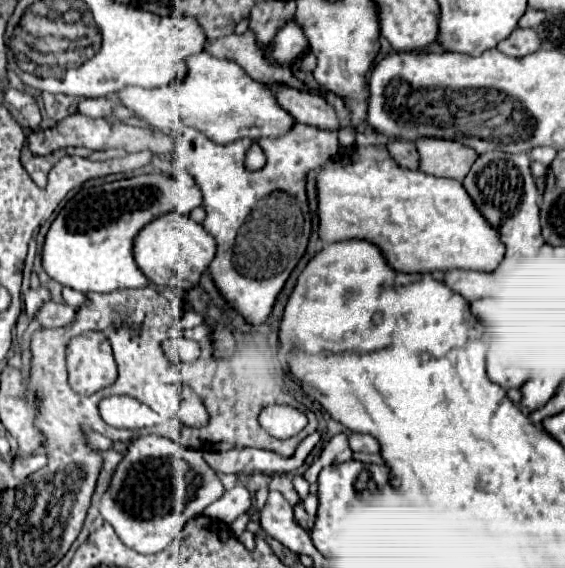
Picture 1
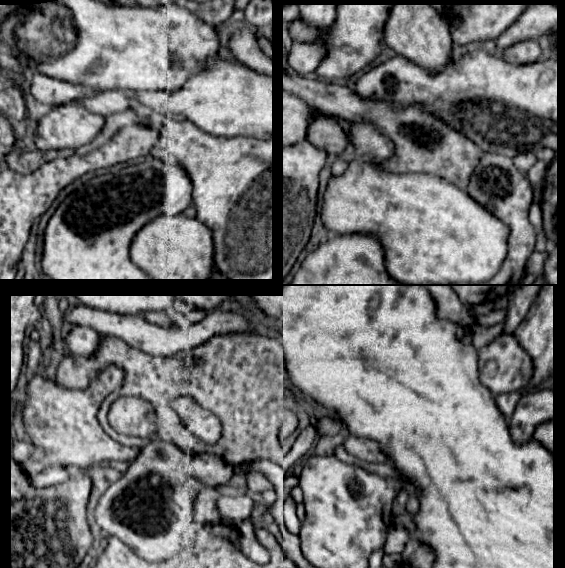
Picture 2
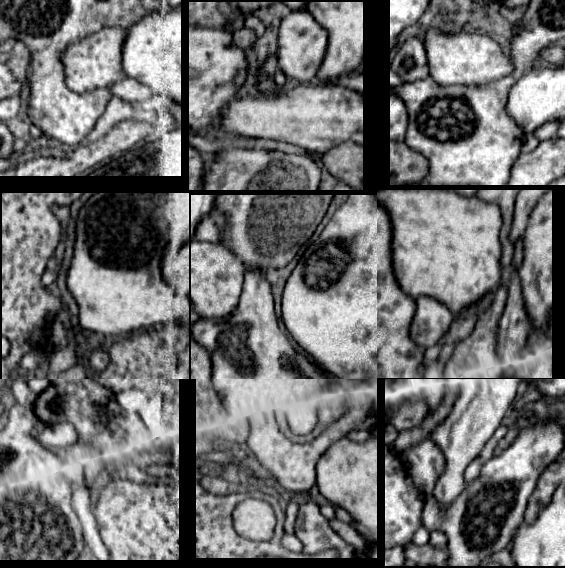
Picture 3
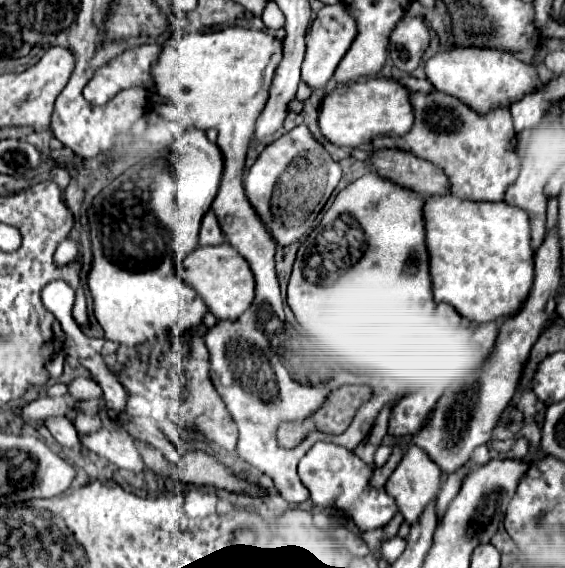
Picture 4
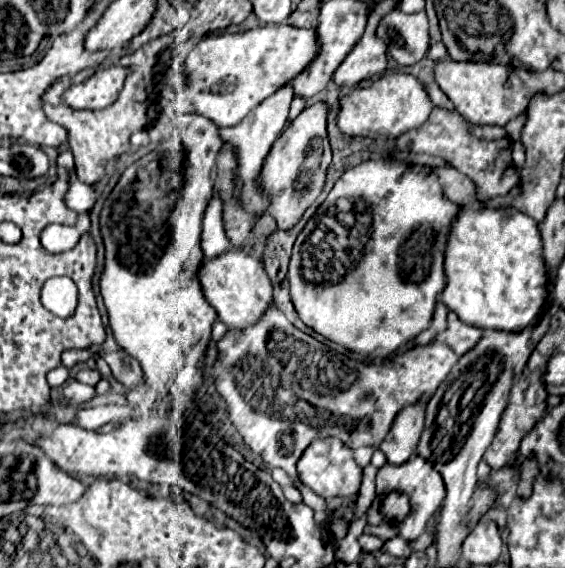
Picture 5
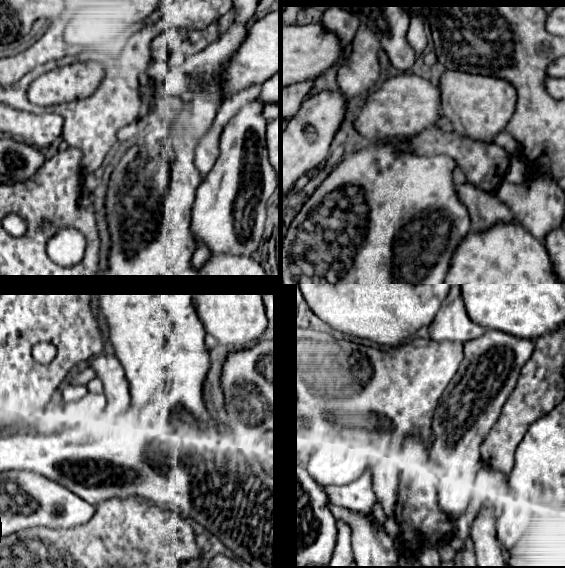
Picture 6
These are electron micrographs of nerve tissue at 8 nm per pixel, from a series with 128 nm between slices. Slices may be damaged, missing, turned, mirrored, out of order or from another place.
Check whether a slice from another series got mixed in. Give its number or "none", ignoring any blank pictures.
none

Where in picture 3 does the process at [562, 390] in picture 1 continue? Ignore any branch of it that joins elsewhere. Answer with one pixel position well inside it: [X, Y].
[482, 522]

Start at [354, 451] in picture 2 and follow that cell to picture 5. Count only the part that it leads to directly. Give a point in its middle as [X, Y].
[424, 486]

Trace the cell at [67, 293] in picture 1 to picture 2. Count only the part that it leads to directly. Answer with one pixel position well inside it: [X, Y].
[155, 341]

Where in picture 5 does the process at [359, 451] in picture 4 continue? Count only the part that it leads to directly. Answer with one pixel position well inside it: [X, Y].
[366, 495]

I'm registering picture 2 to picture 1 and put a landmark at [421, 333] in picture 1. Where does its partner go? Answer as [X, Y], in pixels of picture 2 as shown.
[409, 334]

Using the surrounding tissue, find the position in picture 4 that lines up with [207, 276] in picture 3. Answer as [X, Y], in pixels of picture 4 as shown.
[212, 269]

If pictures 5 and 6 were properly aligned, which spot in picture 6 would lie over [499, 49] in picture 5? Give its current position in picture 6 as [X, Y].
[492, 53]

